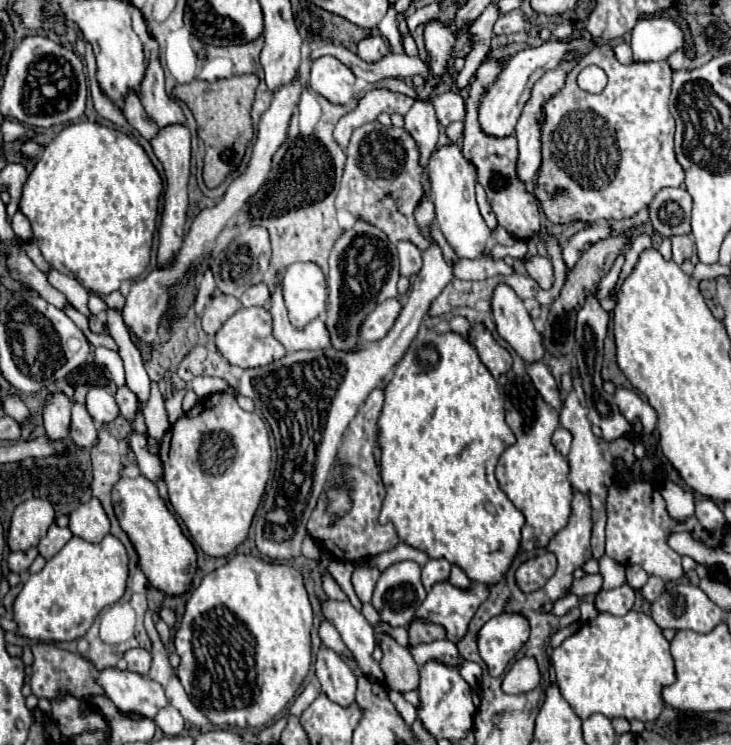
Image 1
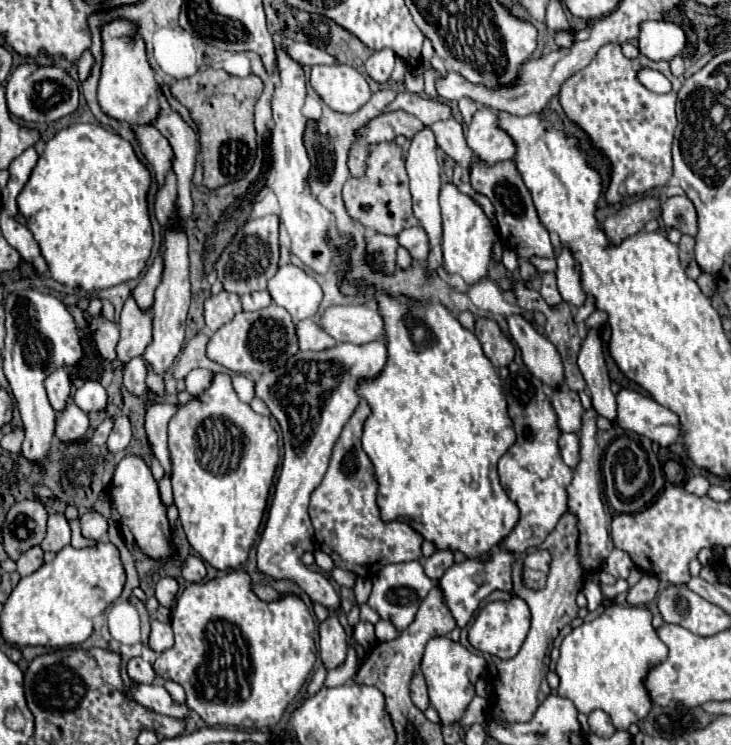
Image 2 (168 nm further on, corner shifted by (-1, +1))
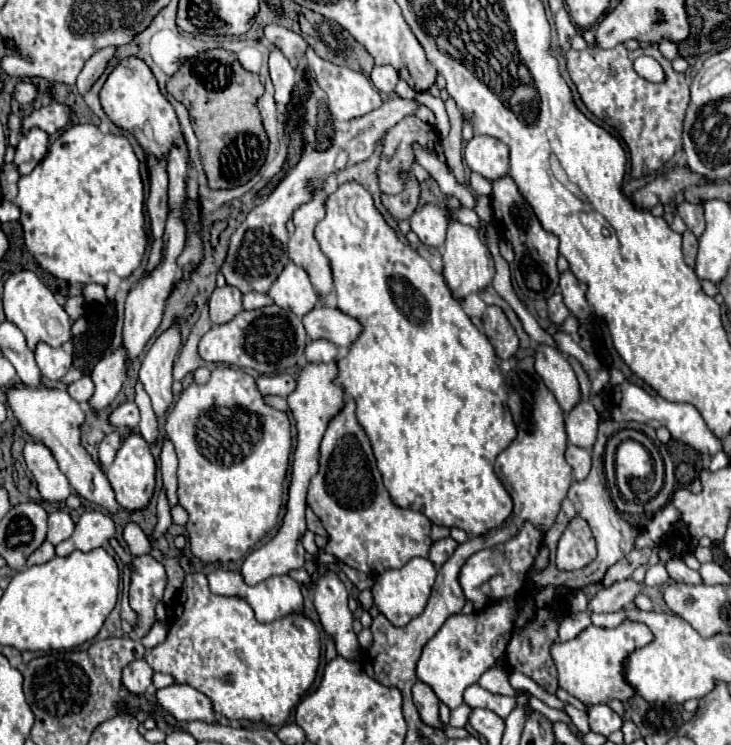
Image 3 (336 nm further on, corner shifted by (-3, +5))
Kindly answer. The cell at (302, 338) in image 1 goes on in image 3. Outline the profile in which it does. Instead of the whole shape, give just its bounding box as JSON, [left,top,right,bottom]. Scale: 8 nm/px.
[306,340,338,364]

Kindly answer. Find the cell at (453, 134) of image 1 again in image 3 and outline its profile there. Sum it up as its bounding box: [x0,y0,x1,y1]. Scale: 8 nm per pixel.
[470,174,492,196]

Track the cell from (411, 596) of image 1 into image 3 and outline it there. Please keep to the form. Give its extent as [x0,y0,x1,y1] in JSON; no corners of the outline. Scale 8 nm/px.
[372,558,436,626]

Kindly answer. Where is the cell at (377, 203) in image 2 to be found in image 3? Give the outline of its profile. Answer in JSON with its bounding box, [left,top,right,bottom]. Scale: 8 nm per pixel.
[382,174,420,220]

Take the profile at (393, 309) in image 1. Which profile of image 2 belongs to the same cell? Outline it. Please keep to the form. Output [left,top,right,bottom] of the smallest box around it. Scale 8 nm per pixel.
[320,306,384,344]

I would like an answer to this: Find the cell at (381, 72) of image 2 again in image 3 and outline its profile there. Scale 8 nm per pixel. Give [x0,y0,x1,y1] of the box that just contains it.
[372,66,398,94]

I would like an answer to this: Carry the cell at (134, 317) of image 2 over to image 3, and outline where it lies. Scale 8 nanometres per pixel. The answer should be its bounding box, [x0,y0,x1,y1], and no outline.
[88,346,126,414]

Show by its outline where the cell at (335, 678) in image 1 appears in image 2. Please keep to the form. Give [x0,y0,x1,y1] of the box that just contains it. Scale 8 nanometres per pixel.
[320,614,348,670]

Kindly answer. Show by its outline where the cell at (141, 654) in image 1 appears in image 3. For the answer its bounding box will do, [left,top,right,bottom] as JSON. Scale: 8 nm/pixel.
[122,660,152,696]

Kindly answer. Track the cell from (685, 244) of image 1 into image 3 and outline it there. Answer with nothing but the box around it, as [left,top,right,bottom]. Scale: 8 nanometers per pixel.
[682,230,698,268]

